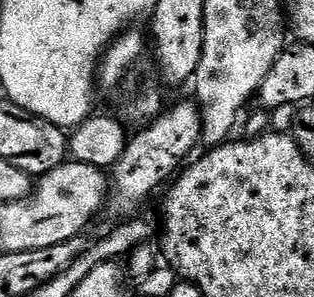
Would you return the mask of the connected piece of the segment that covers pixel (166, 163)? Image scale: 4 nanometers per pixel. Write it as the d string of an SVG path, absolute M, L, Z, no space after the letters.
M191 100L177 103L172 110L164 109L158 118L148 121L144 126L147 127L123 147L121 160L117 160L109 170L107 210L110 210L113 217L123 218L119 220L134 219L138 215L135 213L142 208L143 201L167 177L170 179L180 169L179 161L182 158L192 157L191 149L200 145L203 137L203 116L198 105Z

